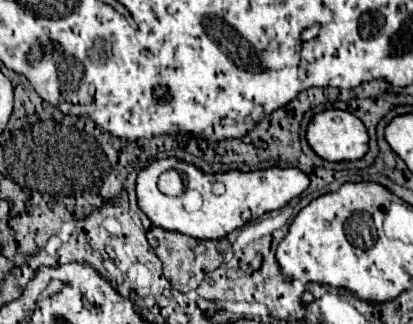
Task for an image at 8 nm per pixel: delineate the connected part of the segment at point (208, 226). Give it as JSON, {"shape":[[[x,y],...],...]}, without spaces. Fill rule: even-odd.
{"shape":[[[177,158],[157,160],[151,166],[147,166],[145,170],[141,170],[139,176],[137,176],[139,208],[155,226],[159,226],[167,232],[179,232],[179,234],[187,234],[187,236],[193,236],[193,238],[199,238],[199,240],[219,240],[219,238],[225,238],[227,234],[231,234],[233,230],[243,226],[243,220],[241,220],[243,210],[251,210],[253,218],[259,218],[265,212],[283,208],[289,200],[293,200],[295,196],[305,192],[307,186],[309,186],[307,174],[303,174],[297,168],[269,168],[269,170],[255,170],[255,172],[233,170],[233,172],[223,174],[221,182],[225,184],[225,192],[215,194],[213,192],[215,176],[201,172],[191,164],[179,162]],[[171,168],[183,174],[187,190],[197,190],[201,194],[203,204],[201,204],[199,210],[187,212],[185,206],[183,206],[181,196],[165,196],[157,188],[159,172],[165,172],[165,170],[171,170]]]}

